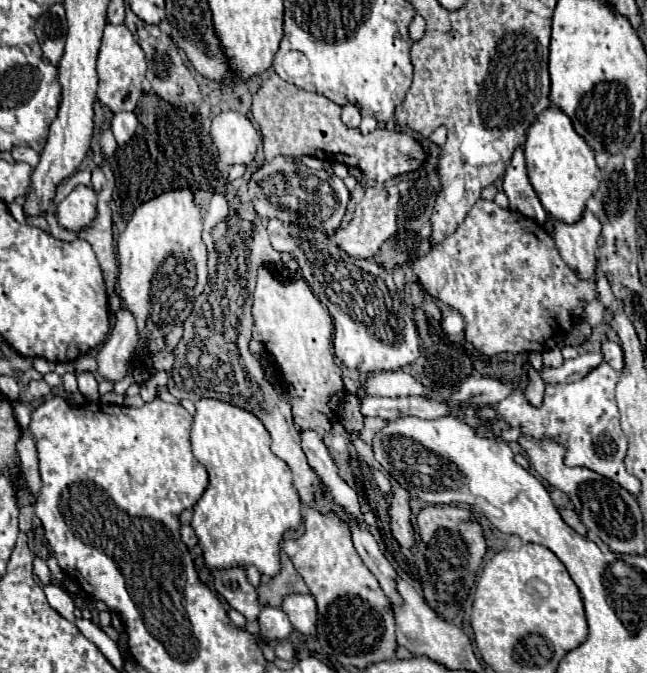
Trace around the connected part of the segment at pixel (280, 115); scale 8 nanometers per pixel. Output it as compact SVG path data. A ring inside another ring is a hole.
M271 75L253 99L253 117L261 127L265 159L273 161L279 155L311 155L329 163L343 163L357 167L361 173L377 183L393 177L419 171L429 157L425 147L407 133L377 127L371 133L351 129L341 121L341 105L319 95L303 91L277 75Z

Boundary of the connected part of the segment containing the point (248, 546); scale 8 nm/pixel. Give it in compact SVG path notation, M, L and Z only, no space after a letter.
M199 399L191 425L193 455L209 473L209 485L193 507L191 527L203 547L209 569L227 569L235 565L255 565L263 575L279 573L279 541L287 531L297 529L301 521L301 503L291 485L291 471L285 461L271 453L271 435L265 425L249 411L217 399Z

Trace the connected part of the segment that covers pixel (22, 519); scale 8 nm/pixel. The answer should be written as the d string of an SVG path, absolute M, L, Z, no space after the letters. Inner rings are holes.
M35 503L21 507L21 515L19 515L19 529L21 529L21 531L29 531L29 529L31 529L33 515L35 515Z

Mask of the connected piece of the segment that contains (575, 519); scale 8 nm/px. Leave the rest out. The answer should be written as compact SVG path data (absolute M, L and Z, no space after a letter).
M559 507L559 515L561 515L561 519L571 527L571 529L575 529L581 537L587 537L587 529L585 529L585 525L581 523L581 519L579 519L579 515L573 511L573 509L565 509L565 507Z

